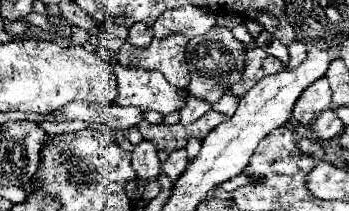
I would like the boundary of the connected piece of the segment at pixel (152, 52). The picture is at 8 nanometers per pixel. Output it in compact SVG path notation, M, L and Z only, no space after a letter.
M171 34L167 38L153 38L149 48L137 48L123 44L117 60L127 68L157 70L177 88L189 86L189 68L185 62L187 38L181 34Z

